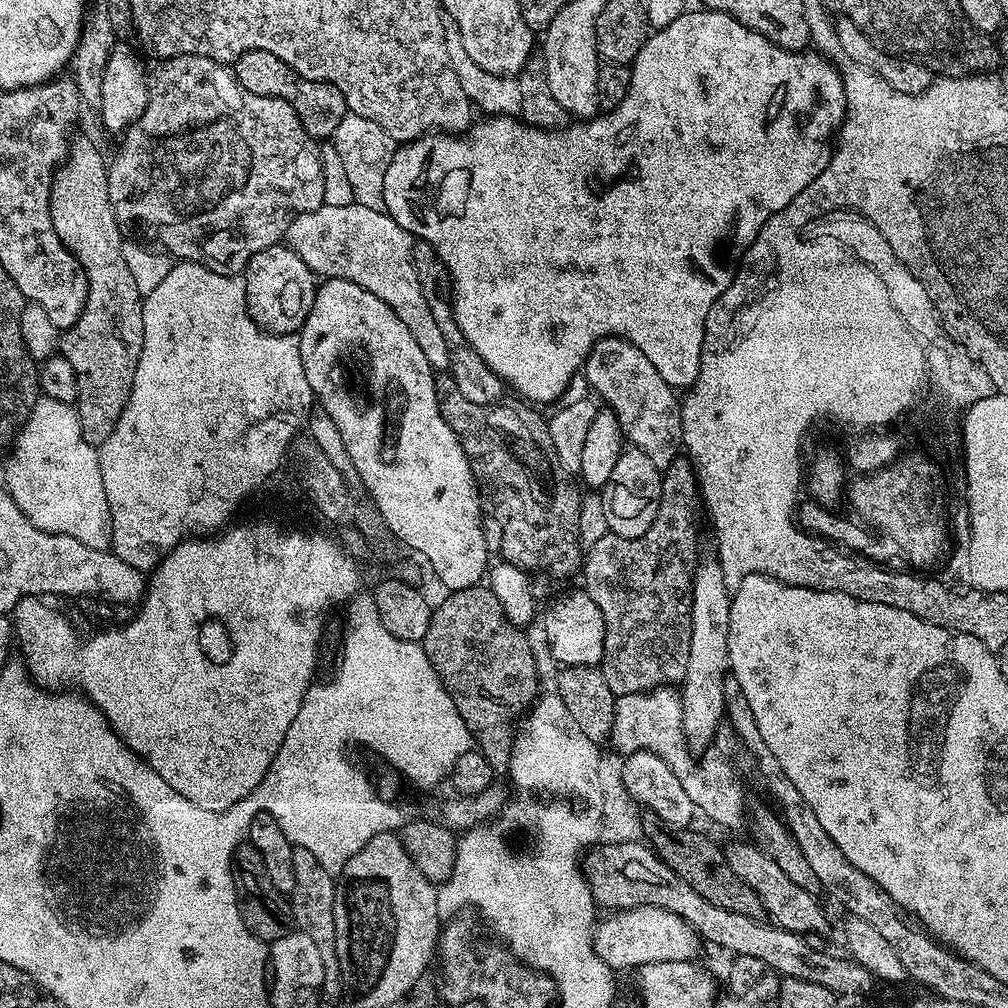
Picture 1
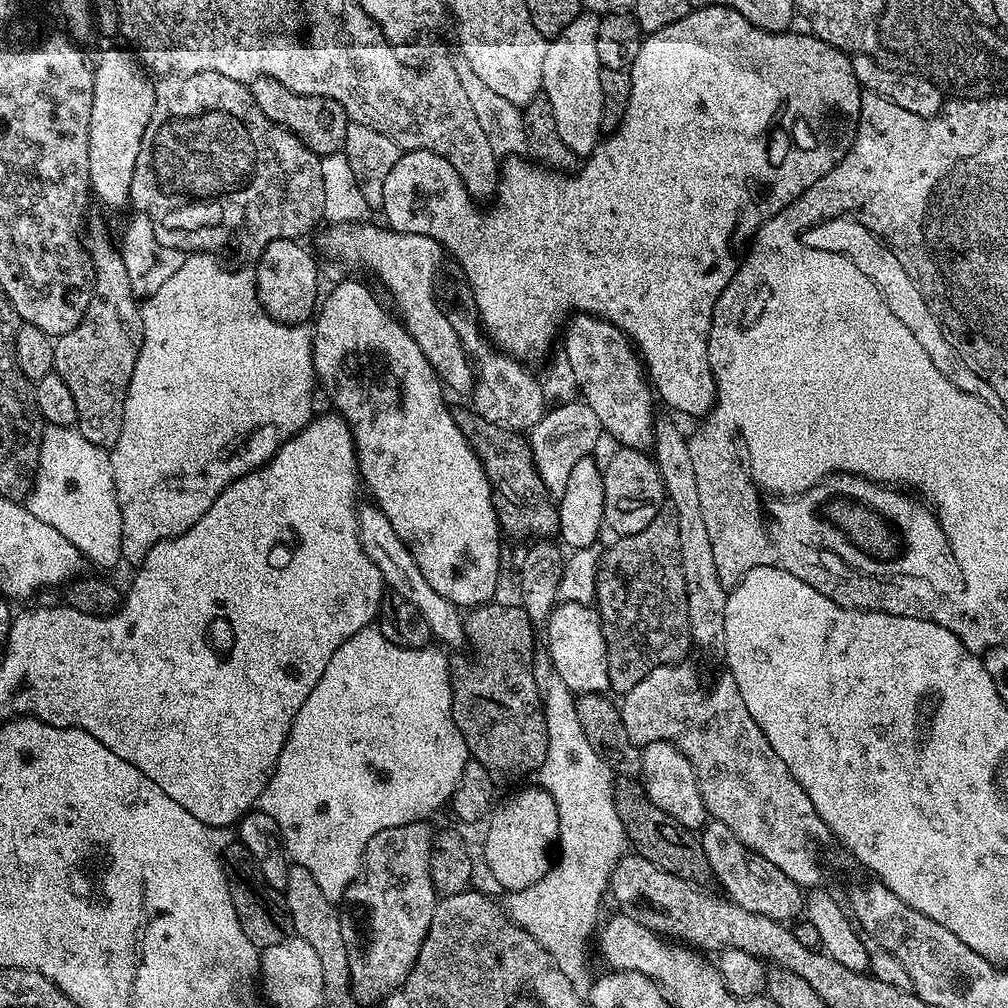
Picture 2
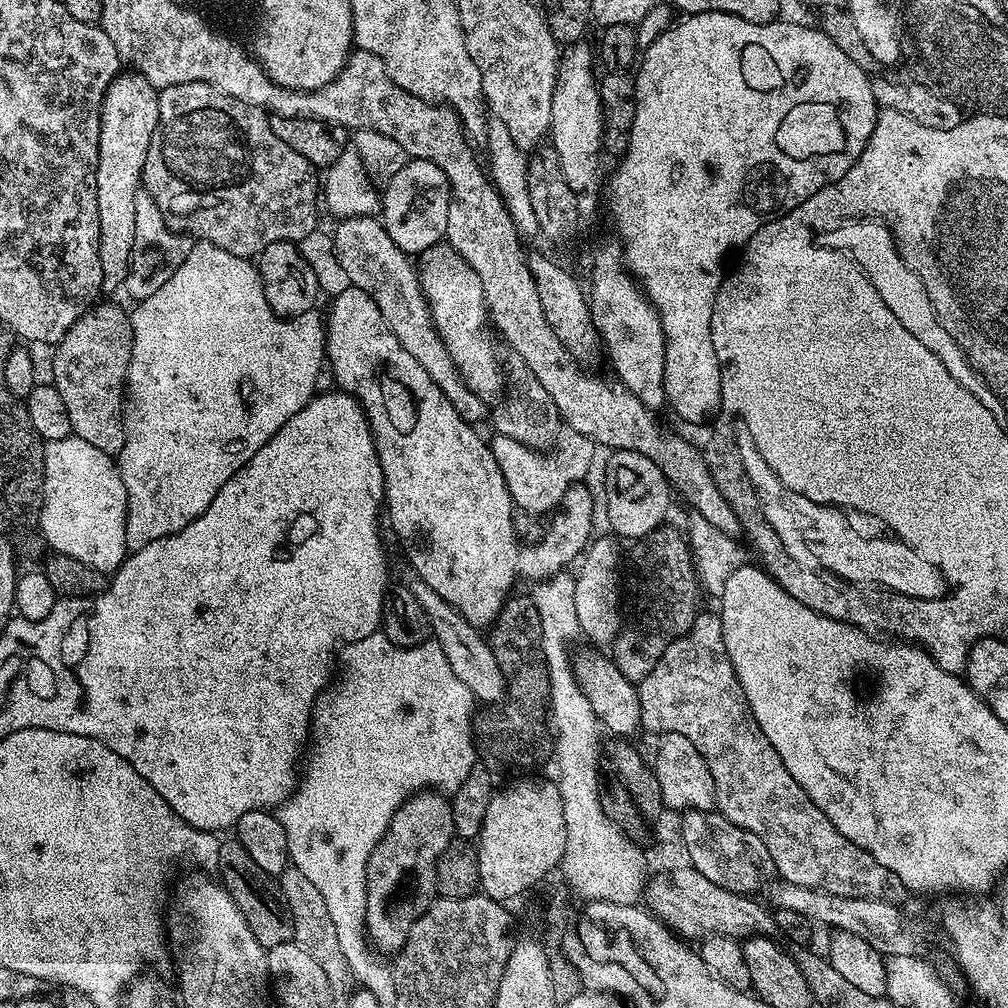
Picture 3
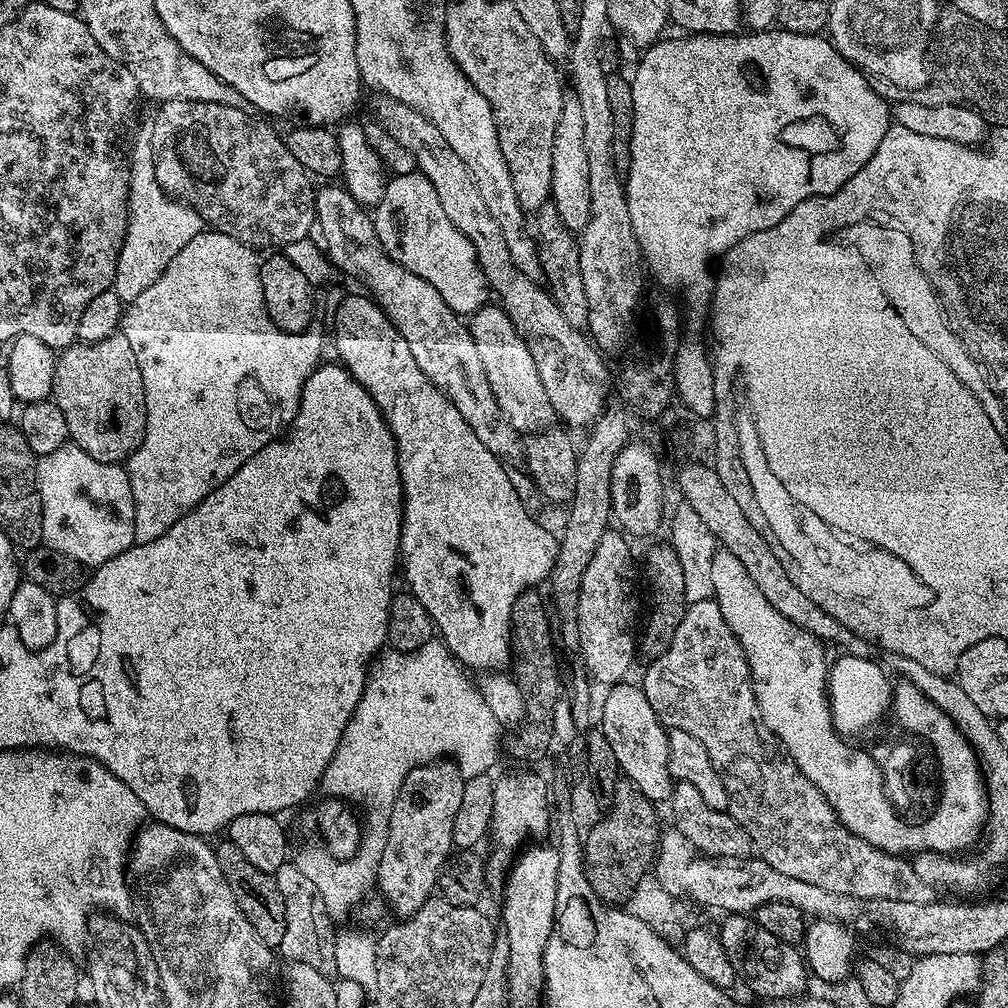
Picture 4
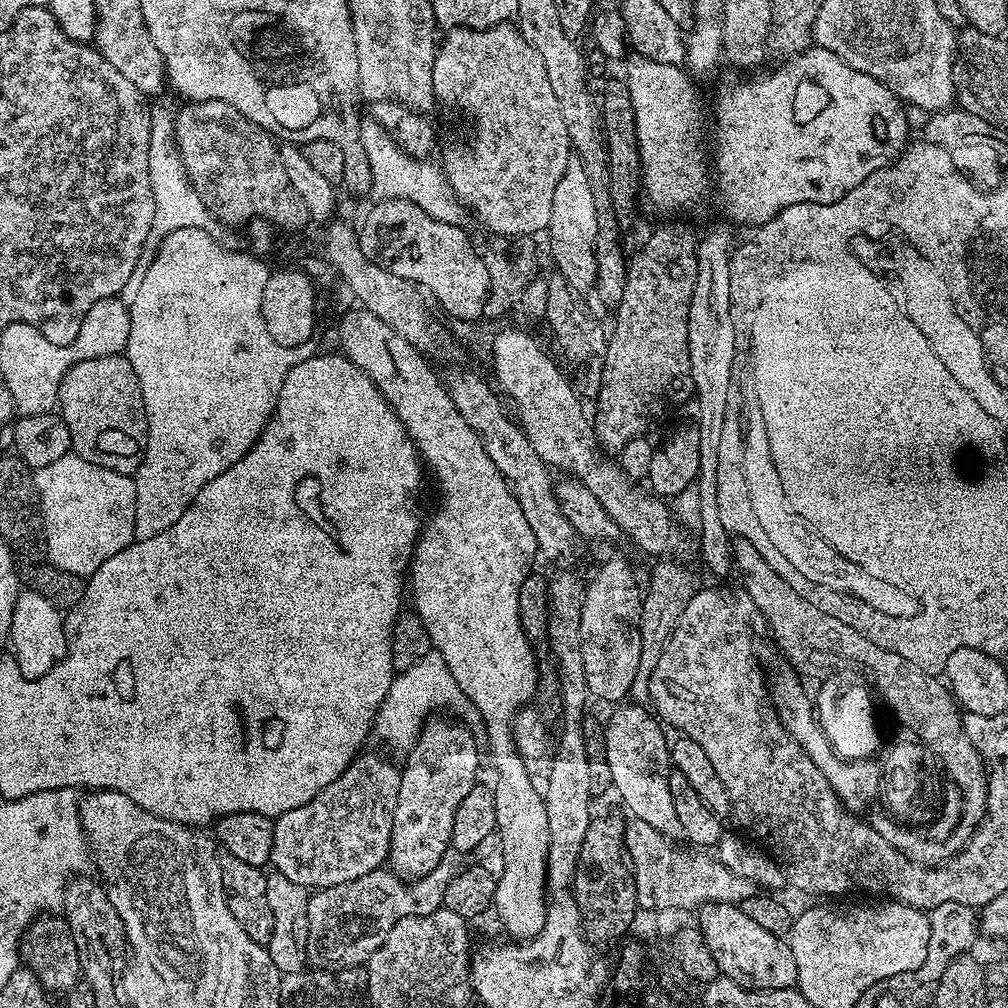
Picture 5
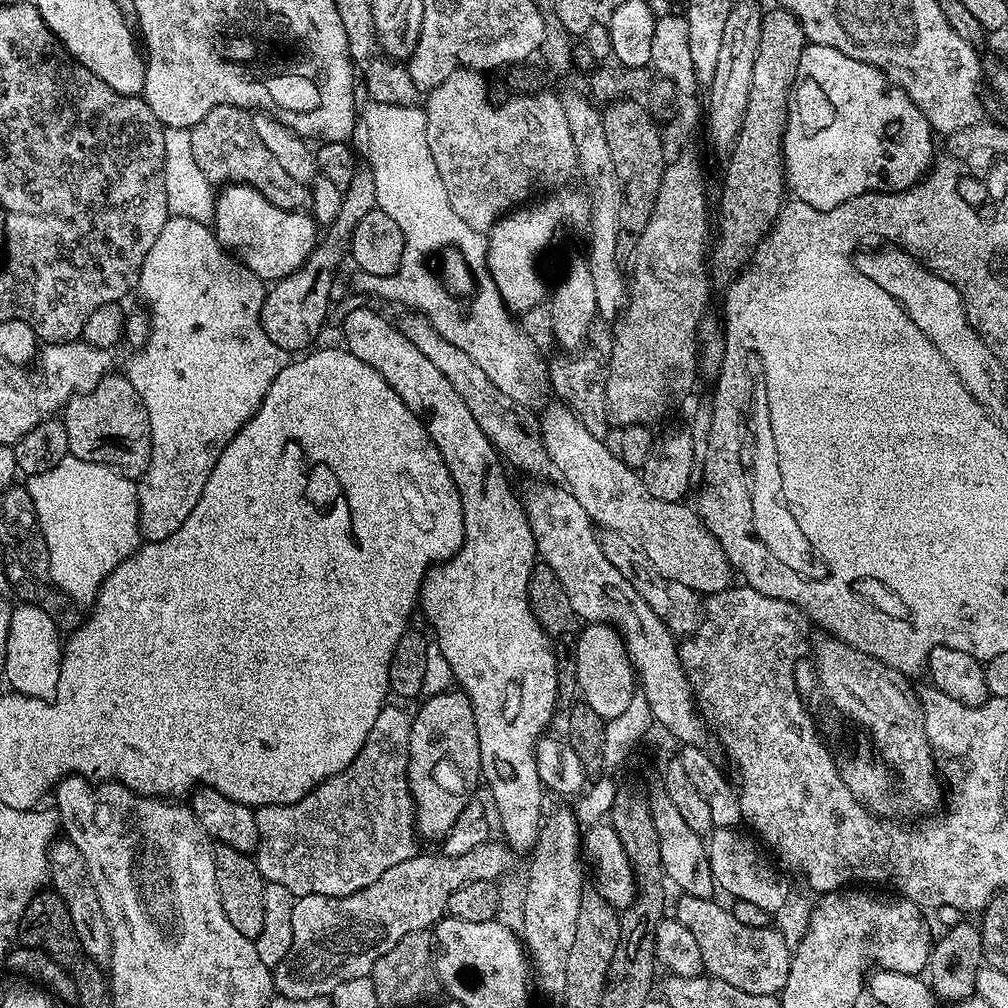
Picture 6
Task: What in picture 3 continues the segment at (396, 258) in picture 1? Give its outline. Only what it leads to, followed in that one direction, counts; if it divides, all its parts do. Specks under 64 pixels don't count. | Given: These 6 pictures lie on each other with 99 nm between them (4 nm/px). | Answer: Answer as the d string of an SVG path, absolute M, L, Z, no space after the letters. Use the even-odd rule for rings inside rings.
M444 242L427 248L421 260L424 261L418 264L420 289L428 300L432 321L450 354L453 366L459 370L464 384L475 396L485 402L499 401L506 392L506 372L492 345L488 303L484 300L478 274Z

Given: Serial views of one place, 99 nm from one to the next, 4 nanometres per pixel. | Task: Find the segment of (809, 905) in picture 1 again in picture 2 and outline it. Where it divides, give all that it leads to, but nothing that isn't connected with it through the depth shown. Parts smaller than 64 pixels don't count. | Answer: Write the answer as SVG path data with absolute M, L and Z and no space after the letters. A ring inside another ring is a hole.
M709 819L699 833L700 845L706 854L708 871L721 884L723 895L754 914L764 914L780 923L799 919L806 906L806 898L799 884L795 884L774 862L766 862L757 852L751 852L722 822Z

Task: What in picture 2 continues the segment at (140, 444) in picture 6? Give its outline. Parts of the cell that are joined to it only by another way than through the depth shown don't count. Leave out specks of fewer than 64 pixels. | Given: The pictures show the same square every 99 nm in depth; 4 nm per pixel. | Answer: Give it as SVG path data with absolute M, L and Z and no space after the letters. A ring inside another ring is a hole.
M90 224L83 237L96 275L90 306L74 330L55 337L53 369L62 382L70 386L74 406L78 409L75 427L80 429L82 438L110 450L118 442L118 434L122 434L124 399L134 374L134 362L138 362L142 350L144 331L140 304L132 294L130 277L126 274L126 262L122 262L120 251L108 237L107 230L100 224Z

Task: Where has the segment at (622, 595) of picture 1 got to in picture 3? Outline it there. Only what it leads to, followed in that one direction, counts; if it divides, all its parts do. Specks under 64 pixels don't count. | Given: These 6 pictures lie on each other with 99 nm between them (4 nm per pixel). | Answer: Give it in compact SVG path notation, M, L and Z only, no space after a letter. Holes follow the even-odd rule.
M665 522L659 528L654 529L650 534L639 537L635 541L636 544L632 548L632 617L623 621L622 627L615 640L610 645L610 659L616 664L616 668L625 675L630 681L639 682L646 678L646 674L650 674L650 670L654 670L654 666L658 666L658 658L662 658L662 654L666 654L666 650L671 646L679 636L684 636L692 629L692 623L698 615L698 607L696 608L696 588L698 592L698 577L696 575L696 566L692 558L692 550L686 539L685 533L680 532L671 522Z

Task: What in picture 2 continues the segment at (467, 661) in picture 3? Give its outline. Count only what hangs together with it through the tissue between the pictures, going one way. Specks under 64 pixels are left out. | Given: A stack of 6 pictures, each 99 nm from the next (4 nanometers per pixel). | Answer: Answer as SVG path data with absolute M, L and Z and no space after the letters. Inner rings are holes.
M361 503L358 508L360 541L366 558L370 558L370 562L374 562L374 566L378 566L385 585L391 591L402 594L402 598L406 598L406 602L414 602L414 606L418 606L418 610L422 610L422 618L426 618L433 637L437 641L440 639L441 645L449 644L452 648L458 647L459 644L463 645L466 640L465 617L462 615L461 609L451 604L446 598L442 598L442 594L438 594L438 590L434 590L434 586L430 586L430 582L426 582L422 570L418 570L418 562L414 562L410 550L394 530L390 518L386 518L386 514L382 514L382 510L376 507L375 503L367 503Z

